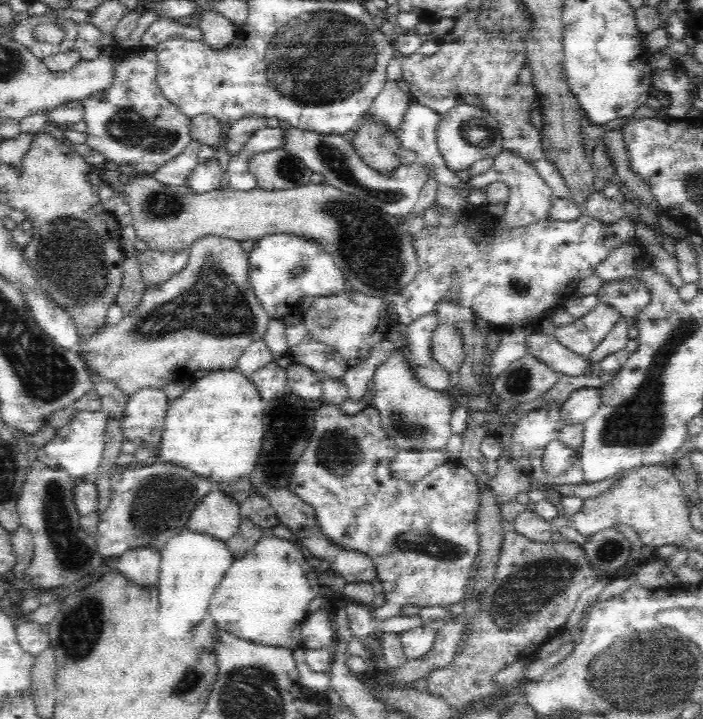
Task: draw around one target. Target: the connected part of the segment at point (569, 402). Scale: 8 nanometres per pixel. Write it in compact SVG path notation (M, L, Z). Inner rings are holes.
M581 388L562 403L561 419L566 424L583 424L599 409L600 403L600 389Z

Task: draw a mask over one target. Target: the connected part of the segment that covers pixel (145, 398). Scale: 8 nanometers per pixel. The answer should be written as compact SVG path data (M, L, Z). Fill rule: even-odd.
M143 388L131 394L126 402L122 420L120 420L124 440L131 440L138 446L137 448L145 447L153 454L152 452L159 448L161 443L161 434L168 408L168 397L162 389Z

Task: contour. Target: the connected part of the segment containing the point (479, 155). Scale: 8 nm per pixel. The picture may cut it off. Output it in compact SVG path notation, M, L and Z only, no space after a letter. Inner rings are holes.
M458 104L442 116L436 131L436 140L446 166L454 172L468 170L474 162L495 157L503 151L500 124L488 112L471 104Z

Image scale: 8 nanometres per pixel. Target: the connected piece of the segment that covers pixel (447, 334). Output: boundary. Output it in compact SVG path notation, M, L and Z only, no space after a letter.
M440 324L431 336L433 362L446 372L457 372L464 360L463 342L455 324Z

